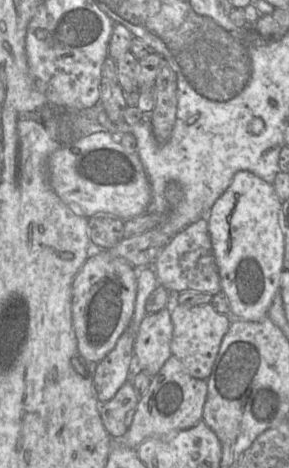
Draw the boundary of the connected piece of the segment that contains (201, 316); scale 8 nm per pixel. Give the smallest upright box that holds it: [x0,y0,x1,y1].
[171,303,232,380]

